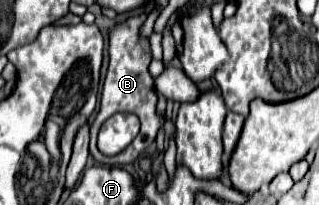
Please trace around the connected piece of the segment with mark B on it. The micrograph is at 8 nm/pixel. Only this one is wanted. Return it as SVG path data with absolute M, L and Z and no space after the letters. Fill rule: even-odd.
M145 16L129 18L127 22L115 26L111 30L111 36L109 36L109 68L107 68L107 76L105 76L105 84L103 84L103 92L101 92L101 108L95 116L95 122L91 124L91 146L89 146L89 152L93 154L93 158L99 164L125 166L125 164L137 162L147 152L147 148L155 142L157 130L163 122L155 112L157 92L155 92L155 86L153 86L153 78L149 76L149 70L147 70L147 66L151 62L149 42L147 42L147 38L139 38L139 26L143 24L143 20L145 20ZM117 112L135 114L141 120L141 132L123 152L119 152L117 156L105 156L97 148L97 132L99 132L101 124Z

